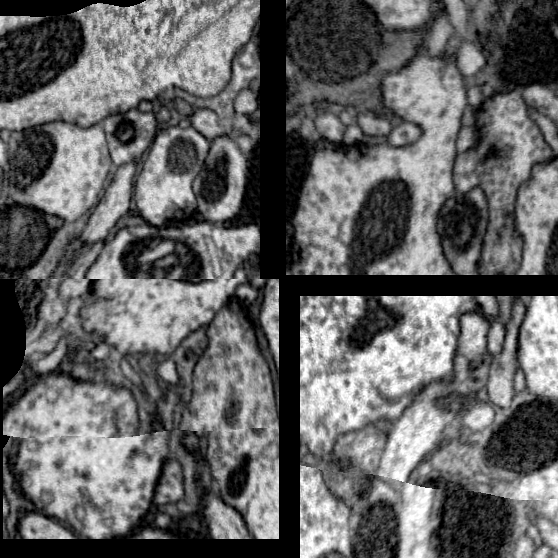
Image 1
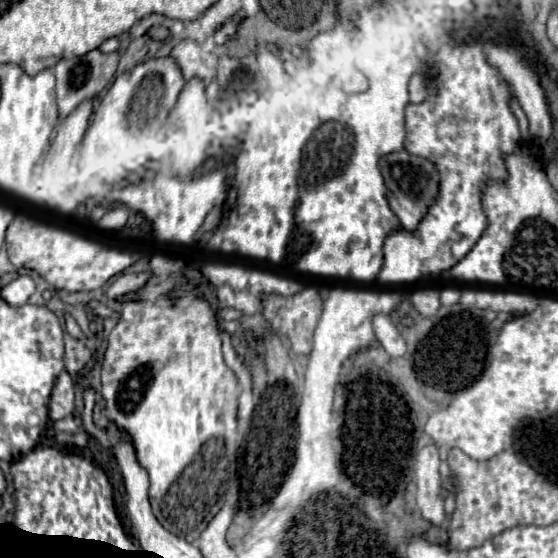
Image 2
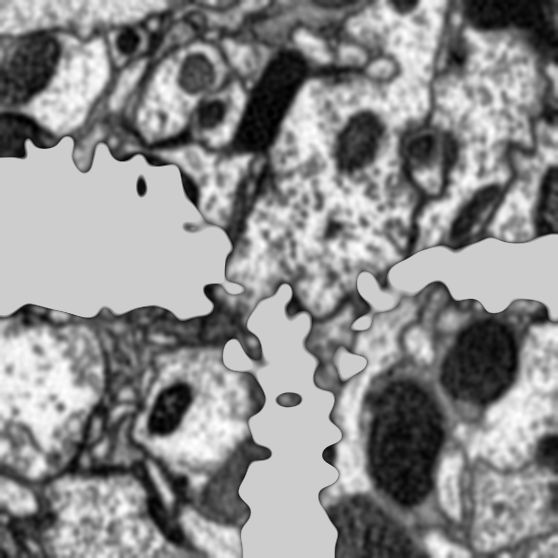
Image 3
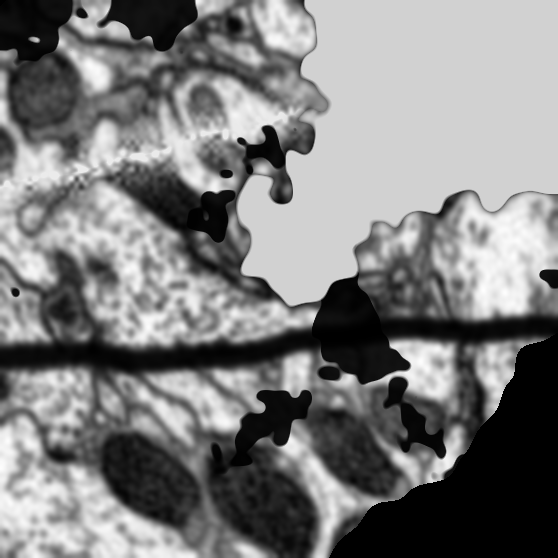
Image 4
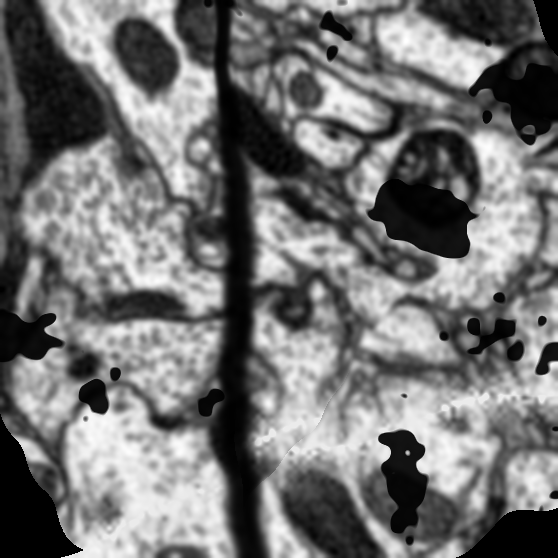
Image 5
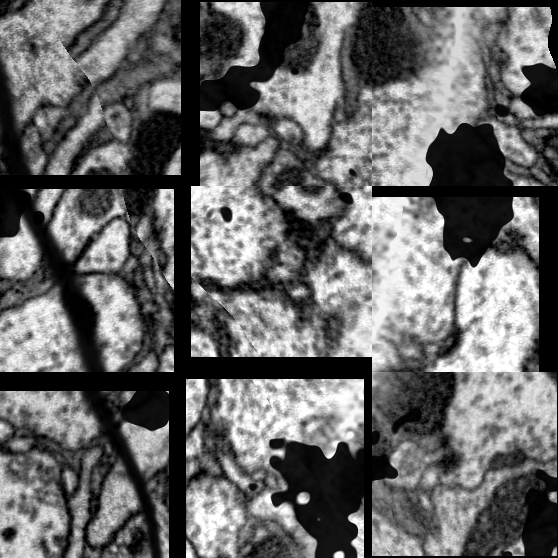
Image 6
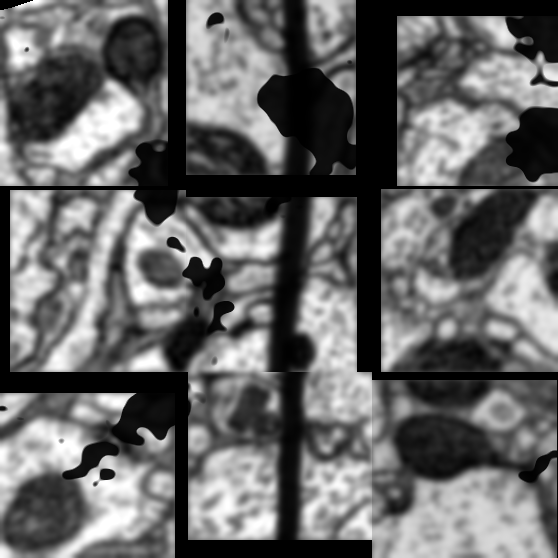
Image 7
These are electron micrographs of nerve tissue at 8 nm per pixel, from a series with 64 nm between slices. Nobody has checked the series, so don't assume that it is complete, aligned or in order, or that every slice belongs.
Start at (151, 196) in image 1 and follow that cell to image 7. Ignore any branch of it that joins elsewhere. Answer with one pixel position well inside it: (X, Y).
(160, 272)

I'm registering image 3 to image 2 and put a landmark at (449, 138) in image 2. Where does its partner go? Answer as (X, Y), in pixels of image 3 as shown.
(472, 107)

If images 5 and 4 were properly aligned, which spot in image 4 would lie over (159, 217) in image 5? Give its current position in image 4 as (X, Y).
(18, 305)

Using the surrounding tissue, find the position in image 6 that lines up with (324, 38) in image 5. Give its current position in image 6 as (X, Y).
(39, 158)

